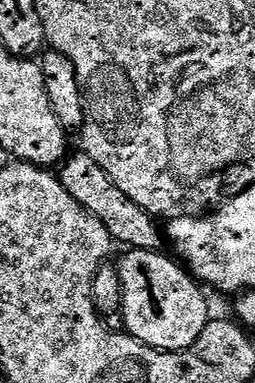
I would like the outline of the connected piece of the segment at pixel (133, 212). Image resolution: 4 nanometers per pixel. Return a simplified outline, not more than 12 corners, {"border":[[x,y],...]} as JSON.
{"border":[[69,153],[62,188],[102,220],[113,243],[160,252],[157,219],[88,154]]}

